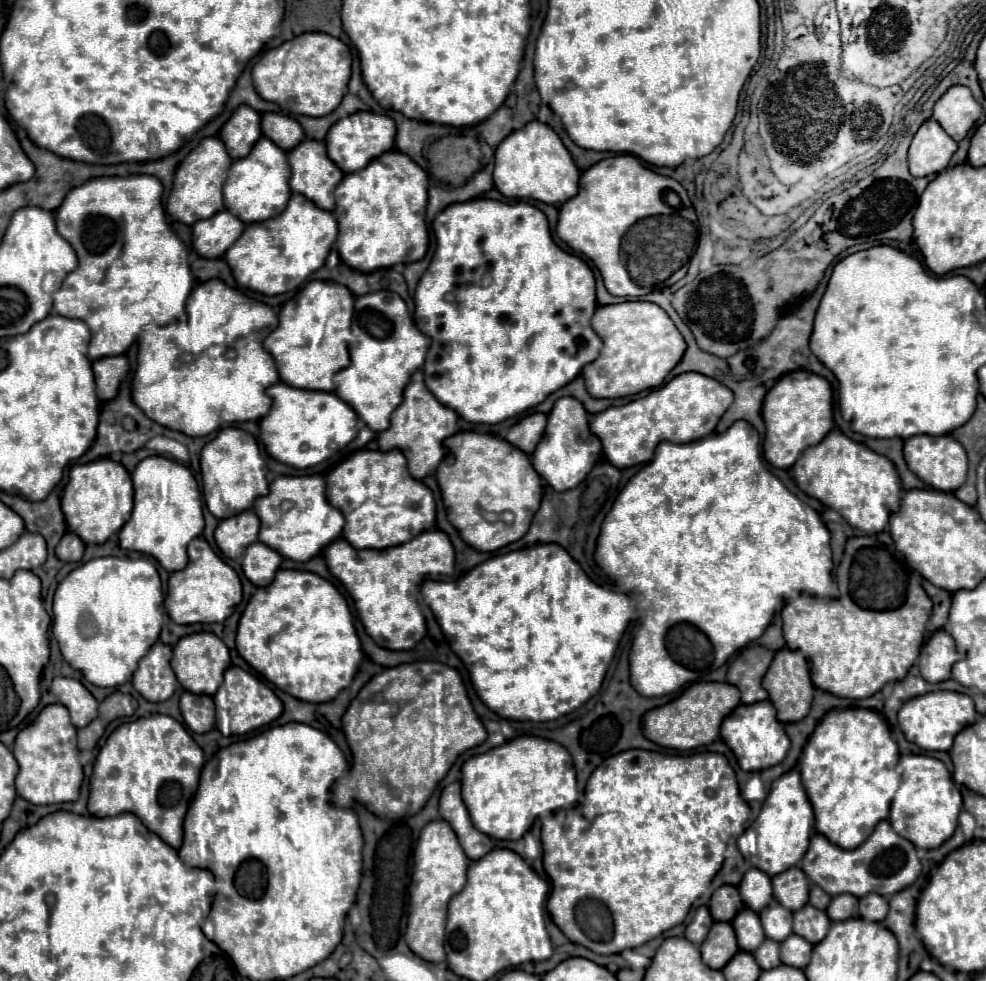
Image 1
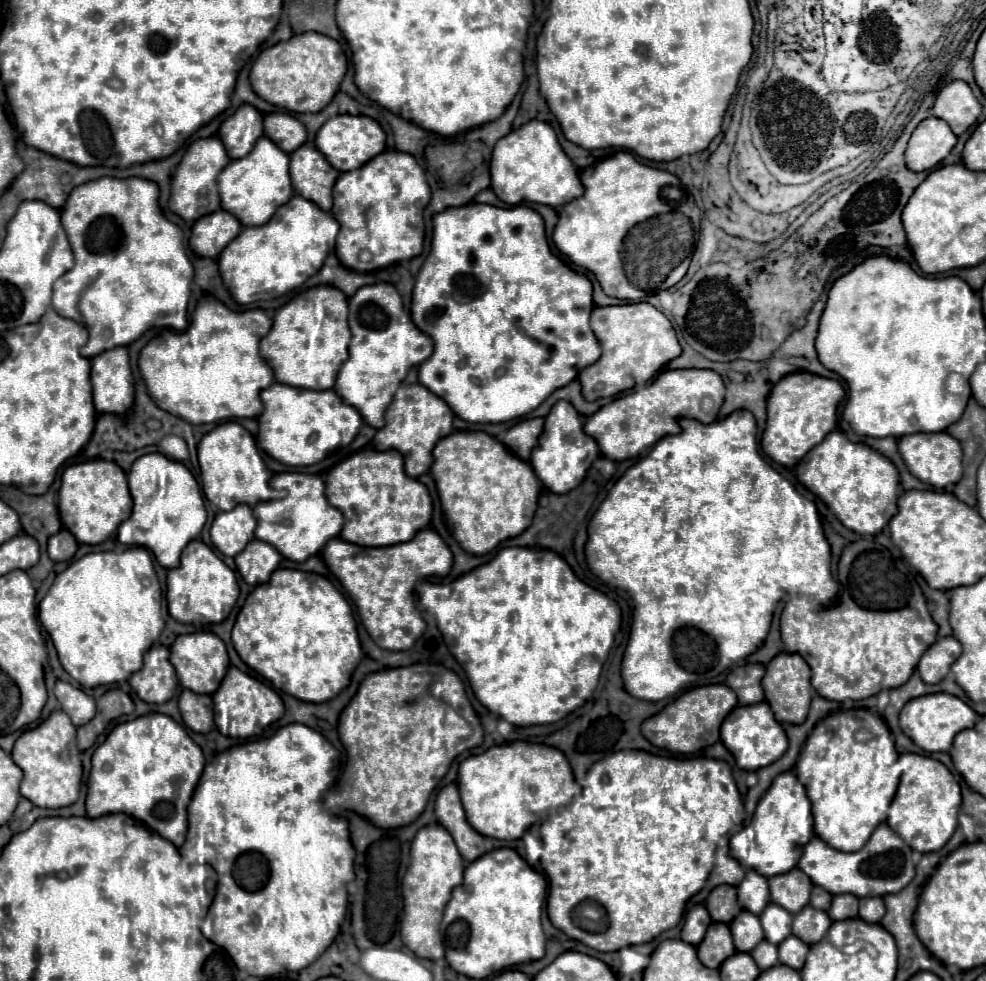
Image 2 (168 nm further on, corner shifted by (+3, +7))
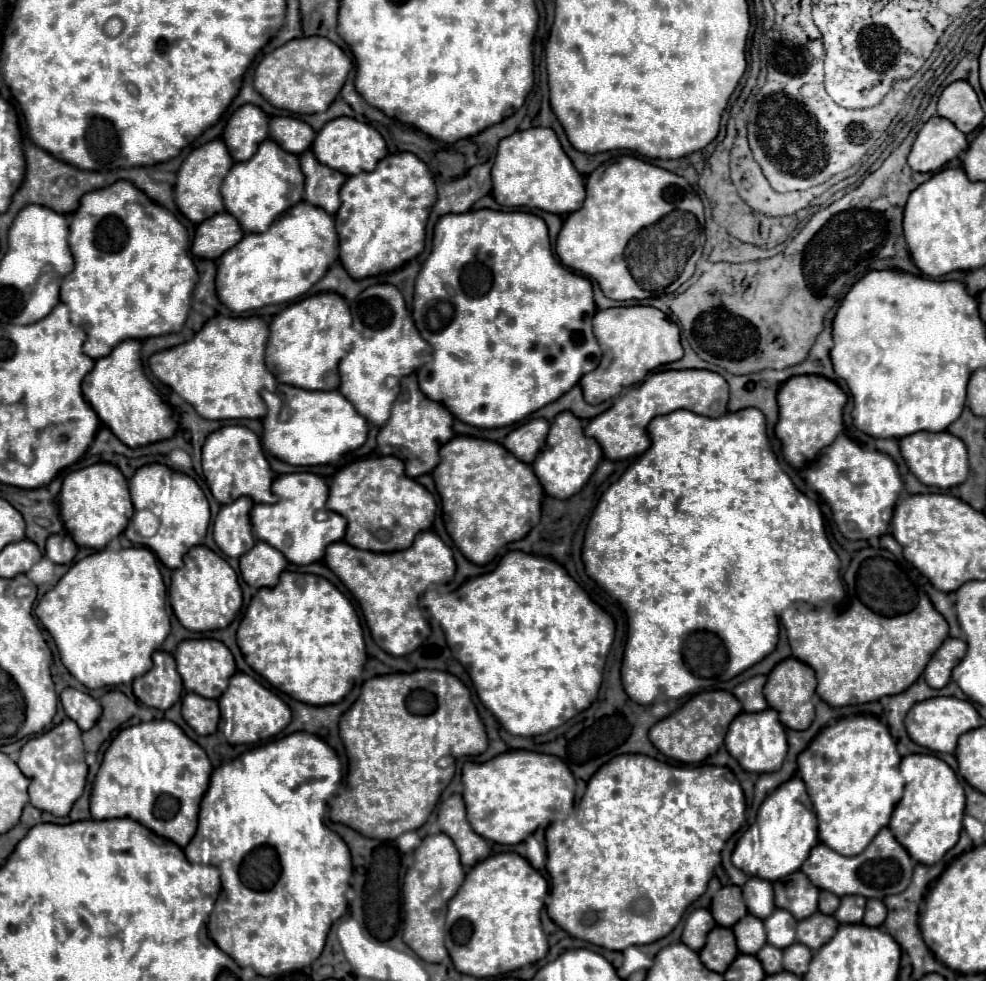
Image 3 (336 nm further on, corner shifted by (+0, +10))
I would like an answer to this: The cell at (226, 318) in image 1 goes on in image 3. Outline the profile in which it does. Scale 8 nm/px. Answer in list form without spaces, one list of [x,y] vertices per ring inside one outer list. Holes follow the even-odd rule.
[[[213,316],[189,342],[153,354],[149,360],[157,364],[151,364],[151,370],[163,384],[191,404],[201,418],[263,418],[267,406],[263,404],[261,390],[277,386],[275,376],[267,370],[263,360],[267,336],[269,328],[259,316]]]

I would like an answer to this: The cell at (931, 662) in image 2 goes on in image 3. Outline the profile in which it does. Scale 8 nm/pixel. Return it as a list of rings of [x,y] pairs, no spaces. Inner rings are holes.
[[[947,638],[931,656],[923,678],[927,680],[927,684],[931,688],[943,688],[949,678],[951,678],[951,670],[955,668],[955,664],[959,664],[959,660],[963,658],[963,652],[967,650],[965,640],[961,638]]]

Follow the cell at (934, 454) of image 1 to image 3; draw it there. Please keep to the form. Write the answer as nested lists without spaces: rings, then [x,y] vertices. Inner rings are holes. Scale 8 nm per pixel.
[[[915,432],[911,436],[905,436],[899,440],[901,446],[901,454],[909,466],[909,470],[927,486],[935,486],[941,490],[959,486],[969,472],[969,464],[967,464],[967,448],[965,444],[949,434],[949,432]]]

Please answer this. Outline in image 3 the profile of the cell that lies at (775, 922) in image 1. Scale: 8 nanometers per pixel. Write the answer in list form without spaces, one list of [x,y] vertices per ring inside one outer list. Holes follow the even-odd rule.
[[[777,908],[763,922],[765,922],[765,928],[767,928],[767,942],[769,944],[775,944],[777,948],[787,948],[795,942],[797,920],[787,910]]]

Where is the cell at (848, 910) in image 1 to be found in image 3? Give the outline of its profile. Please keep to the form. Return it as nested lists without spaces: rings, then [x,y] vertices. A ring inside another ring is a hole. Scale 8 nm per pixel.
[[[843,896],[841,906],[833,914],[835,920],[839,920],[841,924],[859,924],[863,920],[865,902],[867,900],[863,900],[863,896]]]

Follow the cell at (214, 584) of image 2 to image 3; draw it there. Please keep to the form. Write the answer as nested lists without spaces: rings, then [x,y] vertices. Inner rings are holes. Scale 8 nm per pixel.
[[[207,546],[191,548],[183,562],[185,564],[173,572],[169,586],[169,600],[177,620],[195,632],[227,628],[243,604],[235,570]]]

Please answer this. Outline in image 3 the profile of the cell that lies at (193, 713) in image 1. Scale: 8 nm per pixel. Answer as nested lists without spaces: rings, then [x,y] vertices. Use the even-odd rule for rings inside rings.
[[[189,692],[183,698],[183,718],[185,722],[201,736],[213,734],[219,724],[219,706],[217,700],[203,698],[195,692]]]

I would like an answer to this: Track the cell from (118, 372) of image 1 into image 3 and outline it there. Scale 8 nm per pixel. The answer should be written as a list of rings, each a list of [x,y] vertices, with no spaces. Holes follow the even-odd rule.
[[[125,340],[117,344],[109,356],[95,360],[93,370],[83,380],[85,400],[99,414],[101,422],[131,448],[163,440],[163,436],[173,436],[177,430],[177,416],[173,408],[163,400],[163,396],[157,396],[155,386],[147,380],[141,368],[139,348],[139,340]]]

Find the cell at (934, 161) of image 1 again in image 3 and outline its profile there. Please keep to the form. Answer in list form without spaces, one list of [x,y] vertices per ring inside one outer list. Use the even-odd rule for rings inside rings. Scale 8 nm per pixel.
[[[941,116],[929,118],[919,130],[909,152],[909,166],[917,172],[933,172],[967,148],[967,138],[953,122]]]

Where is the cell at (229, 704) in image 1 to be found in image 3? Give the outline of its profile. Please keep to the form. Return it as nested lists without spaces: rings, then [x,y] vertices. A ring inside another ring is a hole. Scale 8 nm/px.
[[[235,672],[231,676],[227,690],[218,699],[218,705],[221,708],[221,730],[229,744],[253,744],[271,738],[281,732],[291,720],[289,706],[245,672]]]

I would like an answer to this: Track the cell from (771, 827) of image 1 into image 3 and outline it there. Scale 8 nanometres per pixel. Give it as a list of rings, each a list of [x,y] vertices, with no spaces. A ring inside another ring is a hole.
[[[793,776],[791,780],[783,782],[773,794],[769,794],[765,798],[765,802],[761,804],[761,808],[757,812],[756,822],[737,840],[737,846],[733,850],[731,860],[745,874],[753,874],[753,876],[759,876],[763,880],[775,882],[775,880],[779,880],[779,876],[787,876],[787,874],[795,872],[795,868],[801,868],[803,860],[807,858],[807,852],[815,844],[817,844],[817,816],[813,812],[813,804],[809,800],[809,794],[807,794],[803,780],[799,776]]]

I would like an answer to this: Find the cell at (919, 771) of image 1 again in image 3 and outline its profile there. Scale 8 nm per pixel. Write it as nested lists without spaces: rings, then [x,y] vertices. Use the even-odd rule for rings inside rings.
[[[909,754],[901,760],[901,776],[905,778],[905,794],[899,800],[889,828],[893,836],[921,864],[935,864],[959,840],[961,820],[965,812],[965,794],[955,772],[933,754]]]

